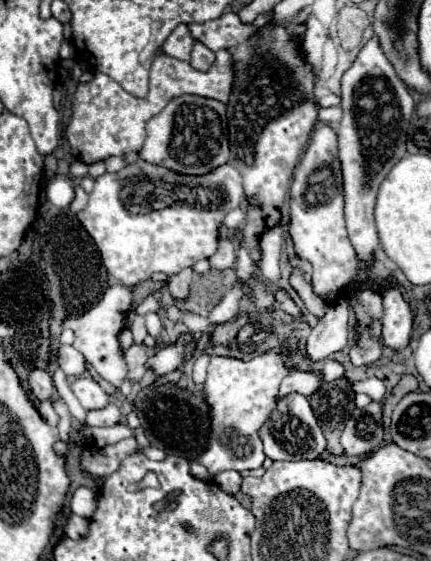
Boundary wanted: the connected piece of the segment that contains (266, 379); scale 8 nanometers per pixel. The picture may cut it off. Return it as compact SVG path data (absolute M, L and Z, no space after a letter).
M278 351L256 355L250 361L212 357L208 365L208 377L204 383L204 395L212 407L212 431L210 449L198 459L212 475L234 469L256 469L262 465L266 455L262 453L262 441L258 441L258 429L276 405L276 393L280 381L292 373L284 365L284 357Z

